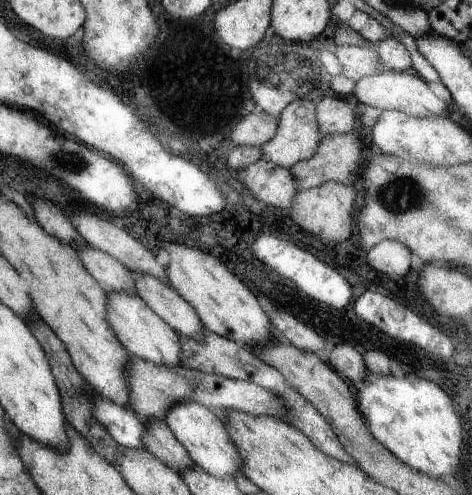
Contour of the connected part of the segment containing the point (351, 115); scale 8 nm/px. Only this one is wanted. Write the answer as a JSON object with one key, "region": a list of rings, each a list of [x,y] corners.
{"region":[[[330,94],[318,102],[317,108],[319,127],[324,135],[339,135],[363,129],[360,115],[356,114],[346,97],[341,99],[340,96]]]}

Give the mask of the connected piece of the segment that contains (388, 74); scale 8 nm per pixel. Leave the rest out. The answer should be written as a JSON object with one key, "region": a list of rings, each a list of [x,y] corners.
{"region":[[[386,70],[370,76],[363,76],[357,81],[353,92],[362,106],[373,106],[380,110],[395,110],[420,118],[445,117],[449,103],[440,98],[416,73]]]}

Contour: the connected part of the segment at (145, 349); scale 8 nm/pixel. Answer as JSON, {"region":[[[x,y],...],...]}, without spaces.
{"region":[[[112,291],[108,293],[107,316],[110,328],[114,330],[123,347],[134,357],[157,365],[175,367],[184,360],[184,348],[180,344],[179,333],[154,312],[143,298],[136,293]]]}

